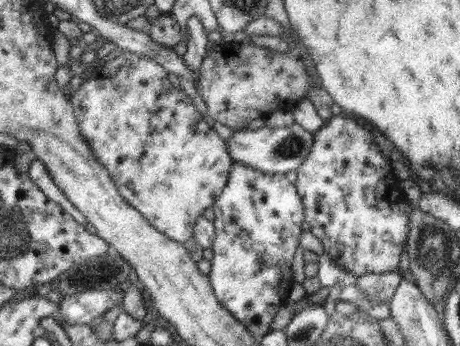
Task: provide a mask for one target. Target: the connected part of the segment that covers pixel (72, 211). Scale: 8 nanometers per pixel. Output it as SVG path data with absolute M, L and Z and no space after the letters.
M36 158L31 161L28 169L28 175L30 179L40 188L49 200L55 201L63 210L70 214L79 224L84 226L86 222L85 215L79 212L72 202L66 198L63 191L55 184L53 178L51 178L50 172L45 168L45 165Z

